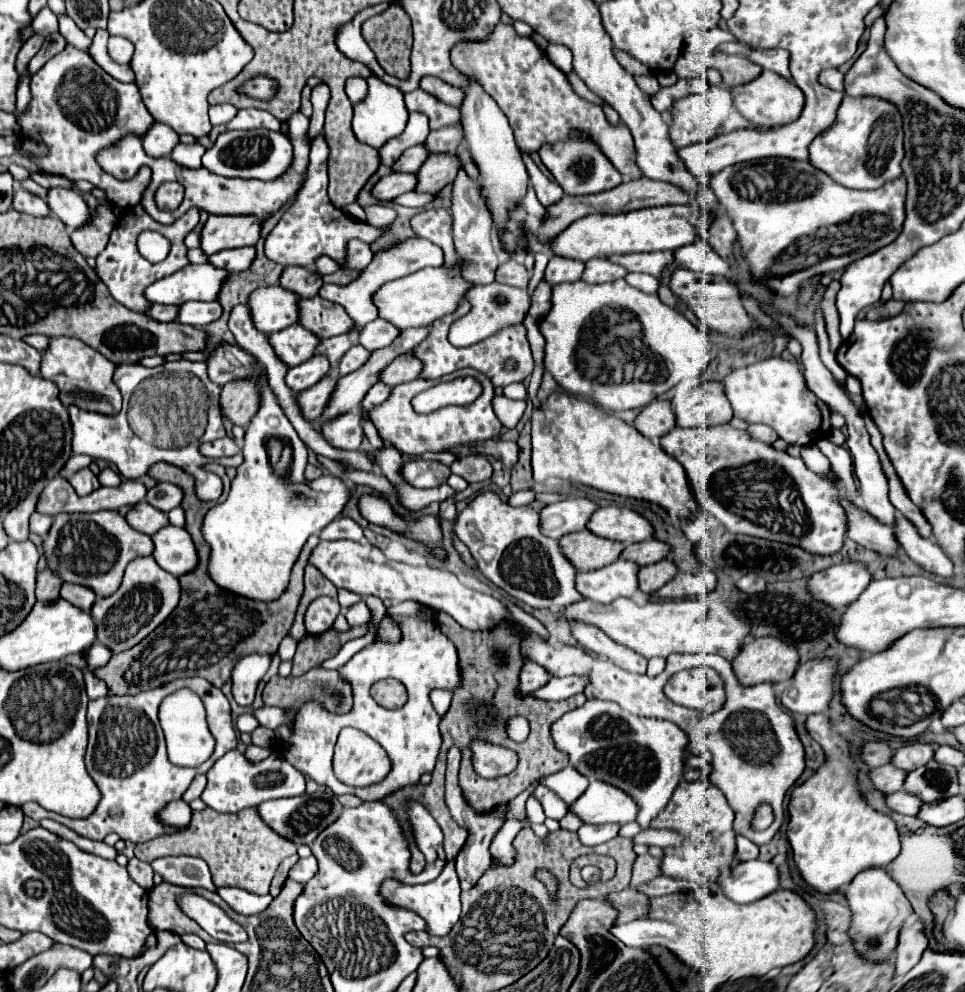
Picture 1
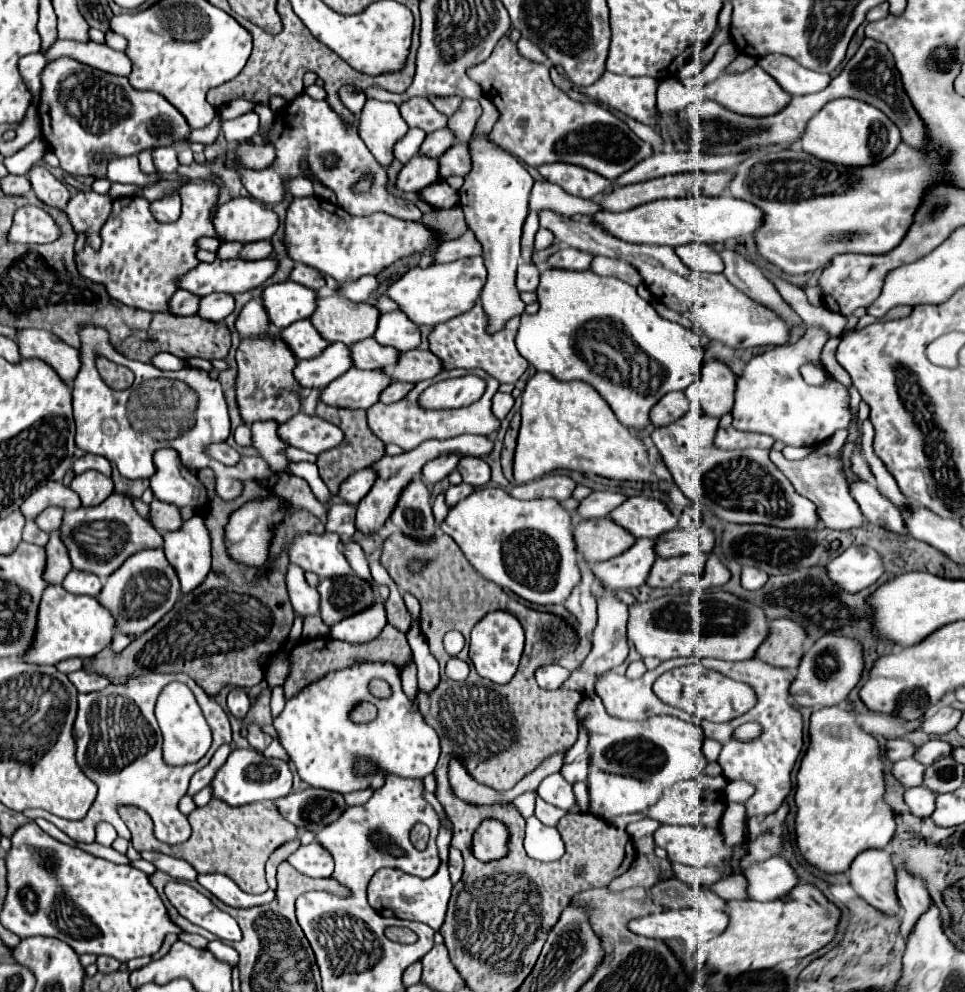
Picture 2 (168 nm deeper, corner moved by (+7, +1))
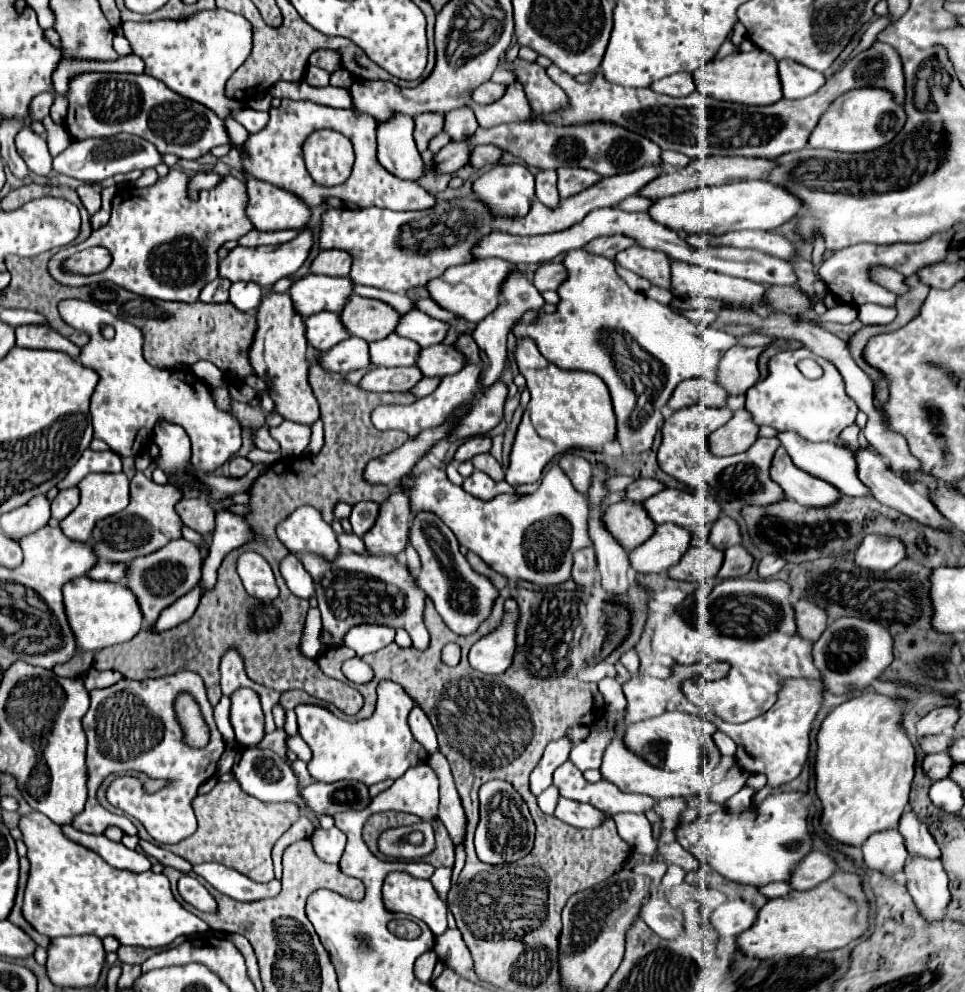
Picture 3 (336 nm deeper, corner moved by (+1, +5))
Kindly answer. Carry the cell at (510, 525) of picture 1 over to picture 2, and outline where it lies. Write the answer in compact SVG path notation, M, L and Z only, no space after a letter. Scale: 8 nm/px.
M482 487L476 489L472 495L468 495L466 499L462 499L456 507L452 507L440 527L446 535L450 535L456 541L456 545L462 549L470 565L484 579L494 581L496 585L512 591L524 601L536 605L560 605L570 597L572 589L582 579L572 541L572 517L566 509L558 505L556 499L518 501L506 495L506 491L500 487Z

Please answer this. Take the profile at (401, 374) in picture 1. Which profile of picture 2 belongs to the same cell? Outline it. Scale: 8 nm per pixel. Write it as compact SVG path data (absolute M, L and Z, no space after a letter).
M410 349L398 357L398 363L394 365L390 377L392 381L418 383L422 379L434 377L438 371L442 371L442 365L438 363L436 355L432 355L430 351Z

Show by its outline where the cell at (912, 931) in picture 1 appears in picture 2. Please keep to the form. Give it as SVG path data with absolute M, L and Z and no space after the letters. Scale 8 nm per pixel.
M898 865L898 881L896 881L896 895L902 907L900 919L900 935L908 943L916 921L930 909L930 895L926 891L926 883L918 877L908 875L902 865Z

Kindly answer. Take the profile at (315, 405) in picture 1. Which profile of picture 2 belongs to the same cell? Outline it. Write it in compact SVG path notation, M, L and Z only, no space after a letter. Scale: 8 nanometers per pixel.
M348 369L344 375L322 387L320 403L342 409L368 409L378 401L382 387L392 379L380 371Z

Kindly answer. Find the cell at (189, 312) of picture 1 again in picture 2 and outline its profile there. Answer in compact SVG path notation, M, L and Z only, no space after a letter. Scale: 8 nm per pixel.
M212 293L200 299L198 317L208 321L222 321L226 315L230 315L234 309L234 297L226 293Z

